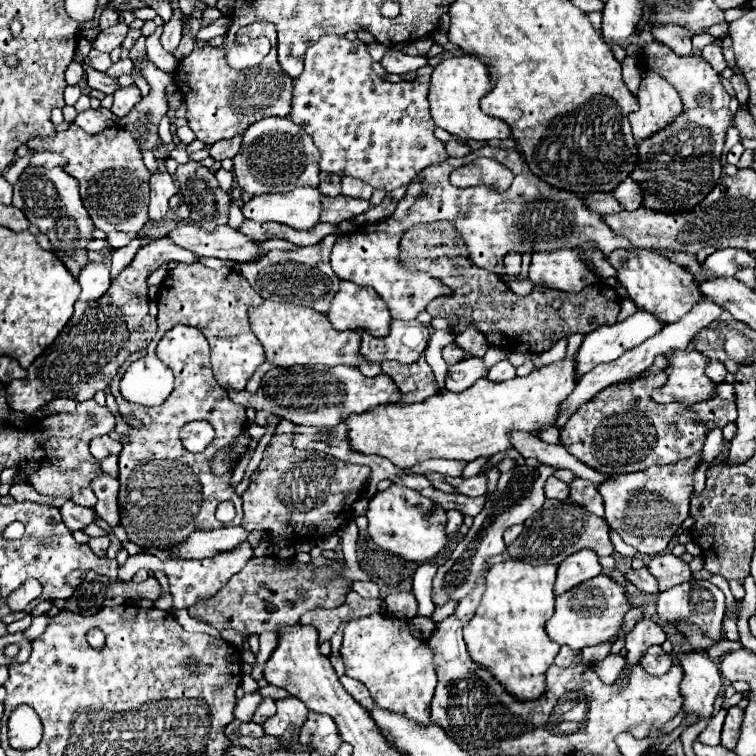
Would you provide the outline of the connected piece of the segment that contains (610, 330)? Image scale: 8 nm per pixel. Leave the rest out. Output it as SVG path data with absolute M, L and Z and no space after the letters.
M636 311L634 315L630 315L622 323L616 323L616 325L610 325L610 327L608 325L602 325L596 331L586 333L584 335L584 341L582 341L580 349L578 349L578 357L576 357L576 361L578 361L578 367L576 367L578 377L582 377L584 373L588 373L590 369L594 369L600 363L616 361L624 351L628 351L628 349L644 343L652 335L660 333L660 329L664 329L664 323L656 315L652 315L648 311Z

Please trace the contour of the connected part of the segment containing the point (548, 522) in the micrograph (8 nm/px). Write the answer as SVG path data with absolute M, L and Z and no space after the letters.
M546 499L540 511L536 511L526 523L524 533L506 547L506 553L510 557L520 557L528 563L554 563L560 565L568 555L588 547L594 549L600 557L612 555L614 545L610 541L610 527L606 519L596 517L594 513L588 513L582 505L576 505L572 499L566 501L552 501Z

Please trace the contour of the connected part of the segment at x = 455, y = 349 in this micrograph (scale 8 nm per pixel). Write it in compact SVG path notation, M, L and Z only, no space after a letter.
M450 343L450 345L446 345L446 347L442 349L442 357L444 357L446 365L448 365L448 367L452 367L452 365L456 365L458 361L462 361L462 359L470 357L470 353L468 353L468 351L464 351L464 349L460 349L456 343Z

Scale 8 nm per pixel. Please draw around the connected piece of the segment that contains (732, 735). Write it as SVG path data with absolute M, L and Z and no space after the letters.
M738 705L728 709L728 715L726 715L726 721L724 721L724 729L722 729L722 745L726 749L734 749L736 747L742 719L744 719L744 709L740 709Z

